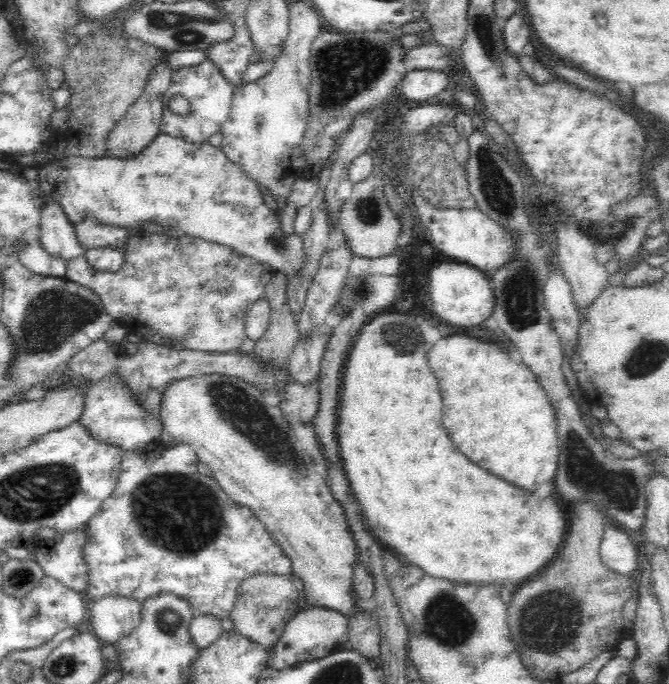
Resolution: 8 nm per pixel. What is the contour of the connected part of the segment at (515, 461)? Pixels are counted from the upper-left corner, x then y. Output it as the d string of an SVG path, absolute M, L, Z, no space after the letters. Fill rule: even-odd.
M443 334L440 340L428 347L427 360L430 370L438 370L434 374L438 374L437 381L444 402L444 426L464 455L494 475L531 492L536 491L542 483L554 480L560 452L557 418L536 375L518 360L518 356L510 356L500 344L494 342L466 334Z

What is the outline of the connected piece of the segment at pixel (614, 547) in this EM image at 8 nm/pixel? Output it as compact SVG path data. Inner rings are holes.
M609 523L606 528L604 537L600 544L600 555L606 567L611 571L616 571L625 577L631 579L634 583L633 577L634 572L638 570L638 545L634 541L630 540L630 536L620 530L620 526L616 523Z

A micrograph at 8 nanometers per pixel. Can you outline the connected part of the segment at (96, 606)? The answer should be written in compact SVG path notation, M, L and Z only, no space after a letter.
M110 593L88 599L85 596L85 605L87 608L87 620L89 621L89 630L100 637L105 644L116 644L122 636L128 636L134 631L142 621L143 600L134 599L134 596L124 595L122 593Z

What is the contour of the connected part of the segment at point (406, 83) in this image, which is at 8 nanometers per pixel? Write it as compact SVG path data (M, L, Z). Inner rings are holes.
M414 69L408 72L399 90L406 99L416 102L427 102L436 94L446 90L451 82L450 74L442 70Z

